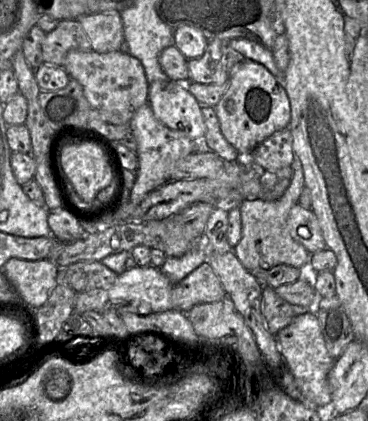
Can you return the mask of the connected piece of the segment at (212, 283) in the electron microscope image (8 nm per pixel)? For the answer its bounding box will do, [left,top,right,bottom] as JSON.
[171,262,226,312]

